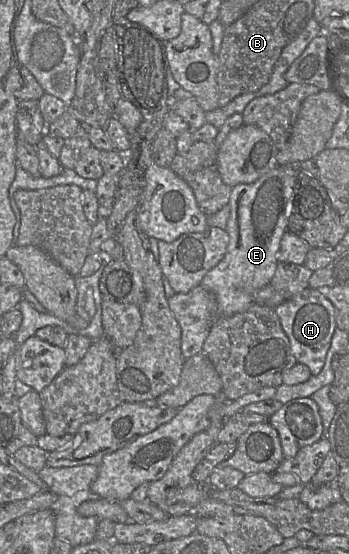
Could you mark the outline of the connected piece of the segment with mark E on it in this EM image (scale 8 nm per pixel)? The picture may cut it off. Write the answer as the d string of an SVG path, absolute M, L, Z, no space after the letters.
M277 166L252 184L232 187L226 226L230 237L227 251L200 284L215 295L218 316L229 317L246 311L255 303L255 293L270 284L278 264L280 241L288 226L297 167Z

